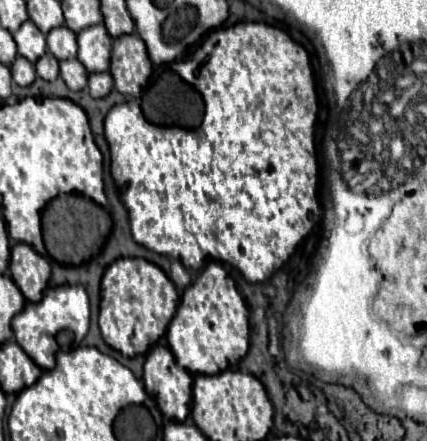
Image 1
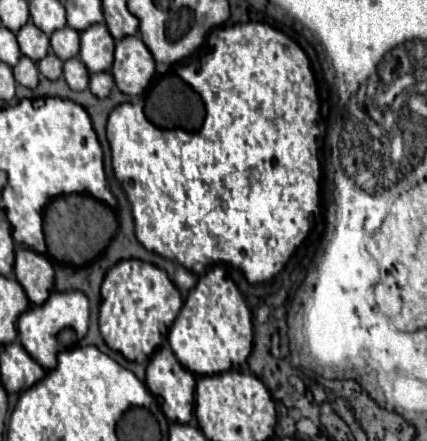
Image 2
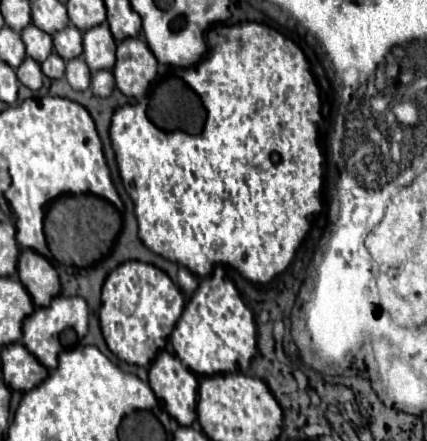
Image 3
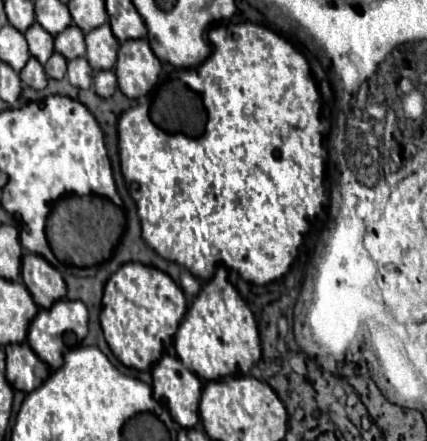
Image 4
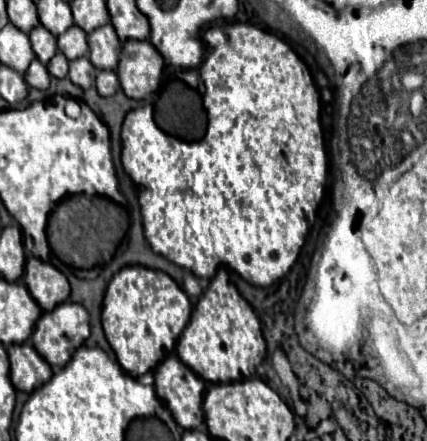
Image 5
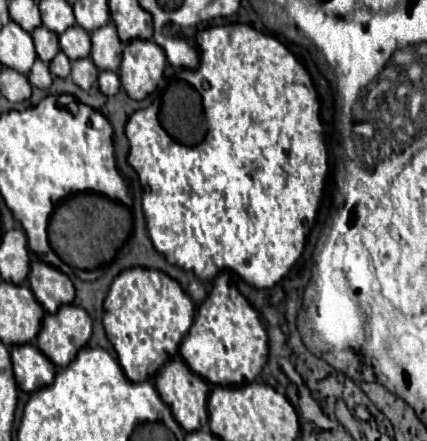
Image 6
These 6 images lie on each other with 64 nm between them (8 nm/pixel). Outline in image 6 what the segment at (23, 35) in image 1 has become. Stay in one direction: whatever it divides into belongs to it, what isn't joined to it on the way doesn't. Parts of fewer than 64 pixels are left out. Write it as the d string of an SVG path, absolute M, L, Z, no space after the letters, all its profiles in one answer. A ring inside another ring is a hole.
M38 26L36 30L32 30L32 40L34 40L34 46L36 46L36 54L42 62L50 62L56 56L56 52L60 50L58 34L50 32L44 26Z

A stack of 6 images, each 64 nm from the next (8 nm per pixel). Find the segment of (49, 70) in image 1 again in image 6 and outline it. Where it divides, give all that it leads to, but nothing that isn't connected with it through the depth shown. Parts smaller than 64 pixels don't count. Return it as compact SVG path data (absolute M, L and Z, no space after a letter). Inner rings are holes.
M58 52L50 62L48 62L48 68L54 76L58 78L66 78L70 74L70 60L64 52Z

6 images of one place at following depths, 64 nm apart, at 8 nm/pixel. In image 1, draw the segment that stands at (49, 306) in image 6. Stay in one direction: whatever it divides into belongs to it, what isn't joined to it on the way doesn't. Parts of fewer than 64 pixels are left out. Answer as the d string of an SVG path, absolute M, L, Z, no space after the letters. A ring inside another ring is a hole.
M14 244L10 250L10 274L26 300L42 298L48 286L50 264L28 244Z

